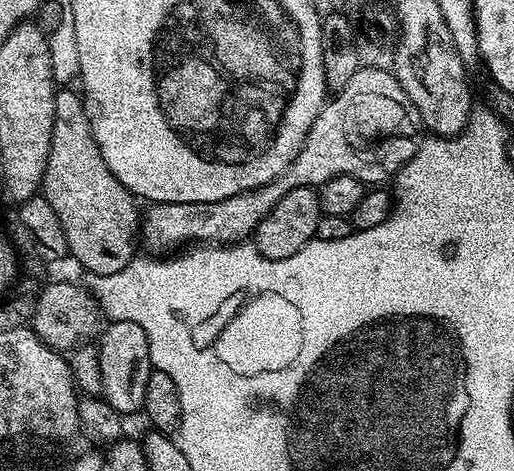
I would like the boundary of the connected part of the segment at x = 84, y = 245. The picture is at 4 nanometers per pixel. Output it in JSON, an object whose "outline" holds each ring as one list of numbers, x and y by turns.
{"outline":[[59,89,55,93,53,137,41,193,47,197,49,205,53,205,53,213,57,213,61,229,65,229,70,258,75,258,84,267,84,272,93,275,117,273,117,269,125,269,125,265,136,258,135,243,137,247,137,240,141,235,141,207,139,211,140,204,136,196,125,189,125,185,121,185,121,181,113,177,111,167,105,165,105,157,101,157,101,149,93,137,82,94,78,90,71,90,73,89]]}

